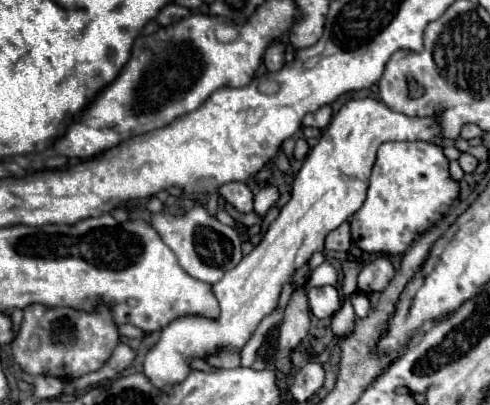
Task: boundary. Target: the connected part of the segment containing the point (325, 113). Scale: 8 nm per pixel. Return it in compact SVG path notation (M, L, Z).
M323 106L319 108L317 112L311 112L303 118L303 126L313 126L313 128L319 128L323 130L331 120L331 106Z

